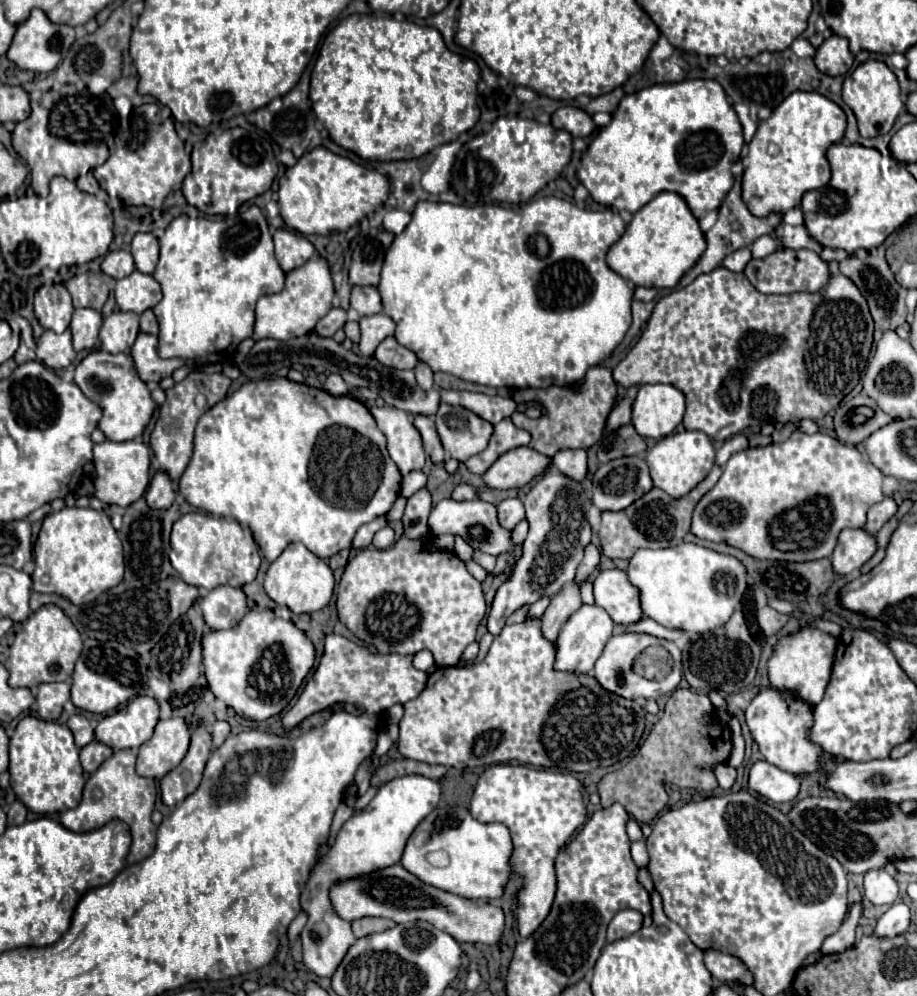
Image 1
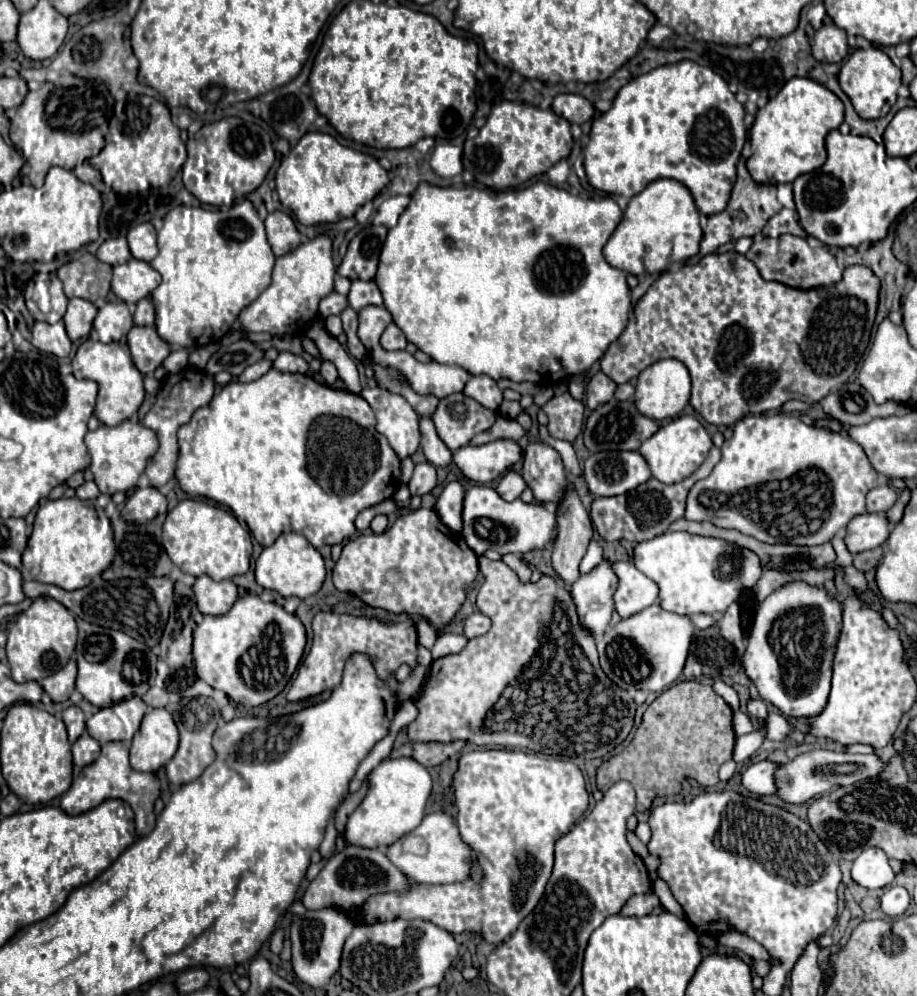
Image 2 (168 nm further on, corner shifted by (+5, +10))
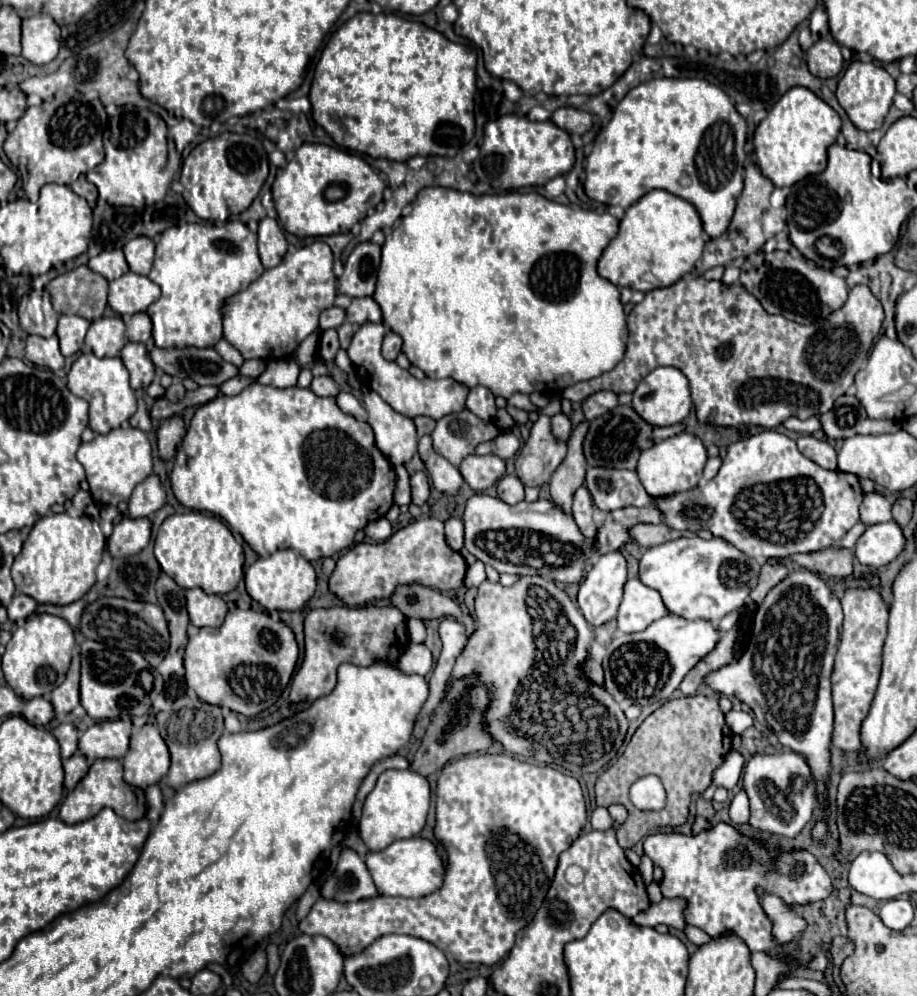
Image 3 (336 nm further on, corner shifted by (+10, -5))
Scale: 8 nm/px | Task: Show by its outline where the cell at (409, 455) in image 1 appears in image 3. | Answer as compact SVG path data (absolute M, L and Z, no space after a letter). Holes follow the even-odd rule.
M376 392L364 394L364 410L374 430L376 446L394 464L406 464L416 454L418 436L410 418L394 412Z

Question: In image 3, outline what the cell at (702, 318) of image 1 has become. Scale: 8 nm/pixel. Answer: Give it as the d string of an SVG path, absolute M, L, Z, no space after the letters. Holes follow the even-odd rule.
M702 276L684 280L666 288L656 288L646 292L644 300L634 306L628 316L628 346L624 360L620 360L610 372L598 378L578 382L564 390L564 398L572 402L582 402L594 392L610 390L616 394L634 392L638 382L658 366L678 368L690 382L692 402L696 408L698 422L706 422L718 428L738 428L738 426L762 426L774 428L786 418L796 416L806 420L810 416L820 416L828 412L838 396L842 396L852 384L856 372L864 366L868 352L872 348L874 336L878 336L884 320L884 310L870 288L858 284L850 288L848 300L844 304L844 348L828 348L818 356L808 356L806 346L816 332L814 324L794 324L784 316L768 314L762 304L740 282L724 284L722 280L706 280Z

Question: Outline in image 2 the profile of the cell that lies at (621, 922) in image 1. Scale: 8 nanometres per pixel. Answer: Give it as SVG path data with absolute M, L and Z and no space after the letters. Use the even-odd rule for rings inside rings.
M643 893L643 895L635 895L631 897L623 909L621 909L621 915L635 915L635 917L643 917L643 915L649 915L653 909L657 909L661 903L659 903L659 897L655 893Z

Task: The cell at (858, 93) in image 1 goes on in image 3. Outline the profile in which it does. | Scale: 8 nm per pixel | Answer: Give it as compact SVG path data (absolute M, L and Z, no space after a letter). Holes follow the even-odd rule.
M852 62L846 68L844 76L840 78L838 90L836 90L836 98L838 98L840 106L846 110L852 124L864 132L870 132L870 130L876 130L882 126L882 122L892 106L894 94L896 94L894 78L884 68L878 68L872 62L868 62L868 64L866 62Z

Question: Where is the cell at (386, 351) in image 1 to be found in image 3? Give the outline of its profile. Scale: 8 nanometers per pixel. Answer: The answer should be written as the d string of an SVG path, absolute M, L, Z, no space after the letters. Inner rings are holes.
M388 332L384 336L384 344L382 344L382 356L386 360L396 360L396 356L400 354L400 348L402 348L402 338L394 332Z

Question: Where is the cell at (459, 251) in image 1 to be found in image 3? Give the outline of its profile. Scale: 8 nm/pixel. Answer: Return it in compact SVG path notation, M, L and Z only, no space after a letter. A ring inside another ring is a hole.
M440 186L424 188L418 192L416 200L412 202L412 212L400 218L392 234L386 236L386 242L382 244L382 264L378 270L374 300L382 308L384 324L392 332L398 332L398 336L402 336L404 340L402 352L408 356L408 360L414 366L424 370L428 378L454 378L460 384L466 384L468 388L486 386L490 388L494 396L504 396L504 398L510 398L516 392L524 392L524 394L548 392L550 380L552 380L552 394L558 394L566 386L596 378L612 370L624 356L628 330L626 330L626 314L620 302L620 292L614 284L600 278L596 272L598 258L602 250L608 246L608 242L616 236L616 232L618 232L618 220L612 214L570 208L570 206L546 200L544 196L536 192L472 196L468 192L458 192L458 190L440 188ZM550 272L552 272L552 300L550 300L550 280L548 280Z

